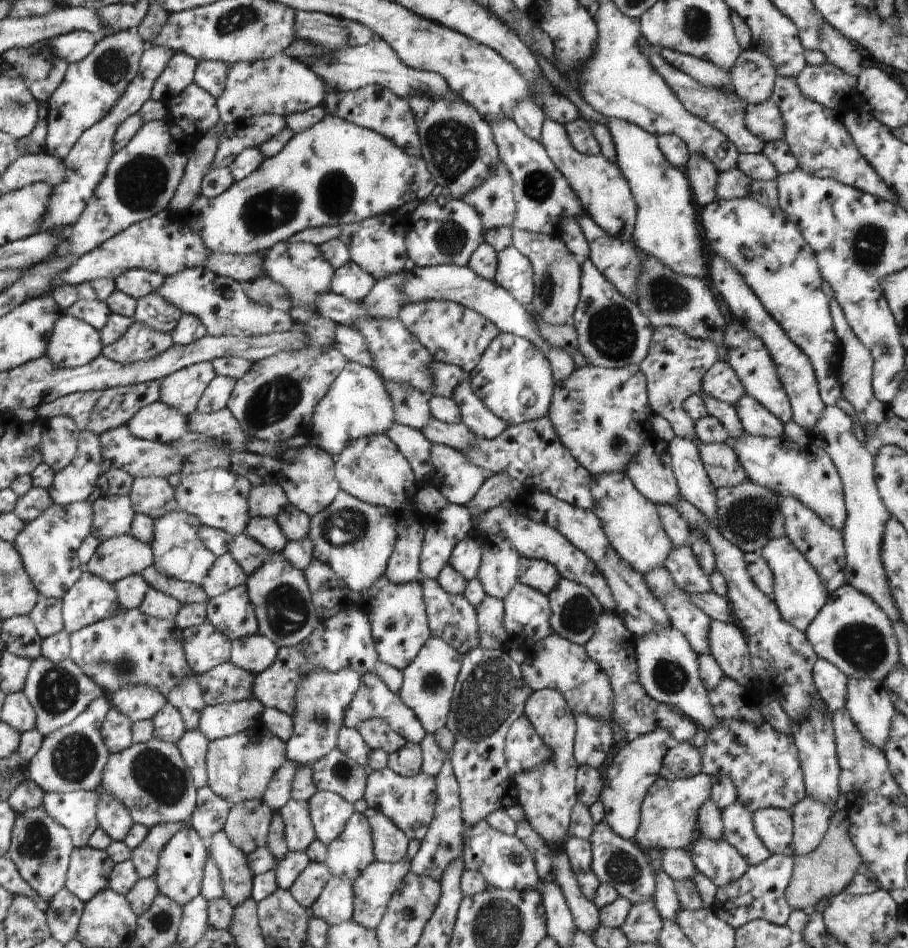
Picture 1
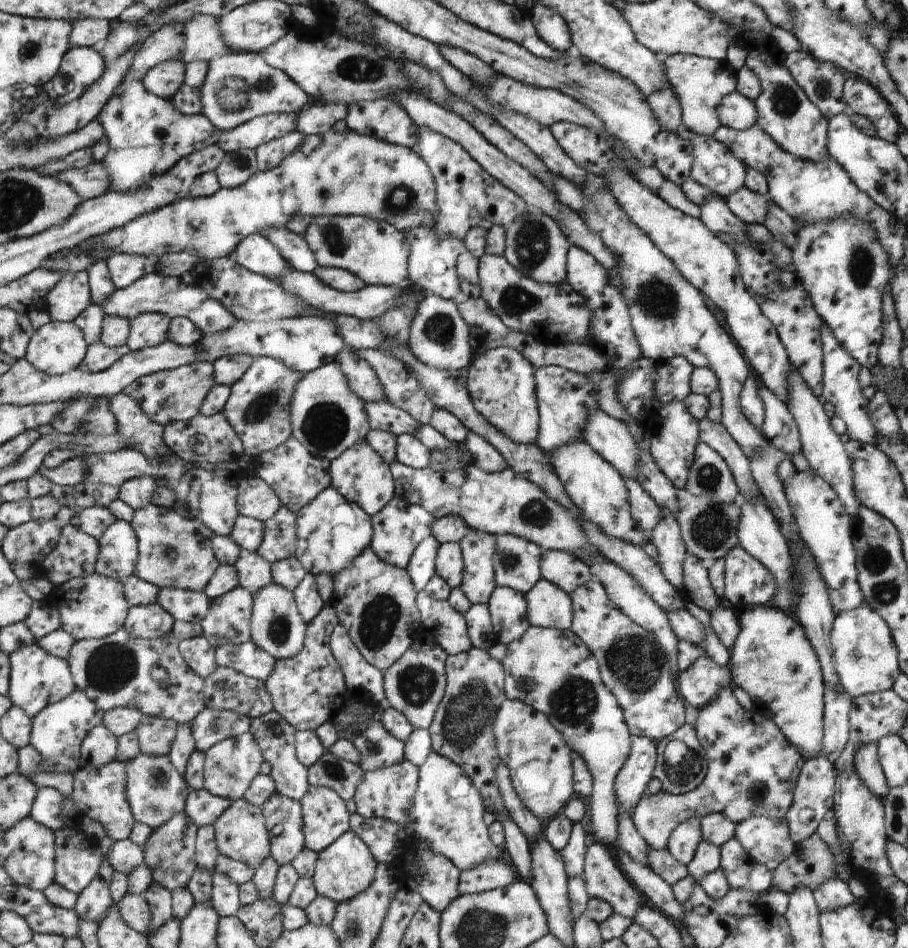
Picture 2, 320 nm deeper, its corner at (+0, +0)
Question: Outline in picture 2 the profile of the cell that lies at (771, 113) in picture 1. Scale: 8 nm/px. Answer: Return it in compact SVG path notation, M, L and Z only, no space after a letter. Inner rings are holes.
M738 91L727 94L717 106L717 115L723 127L741 131L750 129L758 121L758 110L753 100Z

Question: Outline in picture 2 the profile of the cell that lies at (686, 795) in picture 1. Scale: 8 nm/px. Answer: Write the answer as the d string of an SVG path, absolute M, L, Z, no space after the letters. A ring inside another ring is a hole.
M690 817L688 821L684 821L673 830L668 850L678 862L687 866L696 856L696 846L700 845L702 840L701 819Z

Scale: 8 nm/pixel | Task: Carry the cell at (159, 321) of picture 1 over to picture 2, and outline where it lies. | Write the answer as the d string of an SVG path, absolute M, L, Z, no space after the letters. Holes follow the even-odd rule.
M144 313L129 321L129 337L126 344L130 351L155 347L168 340L171 318L160 313Z

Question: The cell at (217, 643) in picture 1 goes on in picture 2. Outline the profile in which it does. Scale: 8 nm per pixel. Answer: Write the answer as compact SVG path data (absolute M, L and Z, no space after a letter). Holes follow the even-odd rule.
M205 636L181 640L180 651L190 668L203 679L209 677L218 667L215 648L210 646Z

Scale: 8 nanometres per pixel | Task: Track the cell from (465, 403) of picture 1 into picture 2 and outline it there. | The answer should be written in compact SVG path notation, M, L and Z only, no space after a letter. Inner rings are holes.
M469 431L464 446L472 456L472 464L487 473L497 473L506 467L506 461L499 452L481 436Z

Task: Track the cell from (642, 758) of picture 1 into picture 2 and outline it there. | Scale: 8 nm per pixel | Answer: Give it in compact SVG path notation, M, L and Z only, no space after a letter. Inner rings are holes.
M635 736L632 739L629 758L615 780L620 813L628 813L630 816L648 782L653 779L657 761L655 741L645 736Z

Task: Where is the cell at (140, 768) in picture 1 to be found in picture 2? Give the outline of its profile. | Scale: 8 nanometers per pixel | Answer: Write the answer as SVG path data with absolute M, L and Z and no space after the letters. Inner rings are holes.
M141 752L136 758L126 761L125 765L128 775L125 793L138 823L144 823L153 830L160 829L166 821L184 812L189 792L188 783L167 755L149 755Z

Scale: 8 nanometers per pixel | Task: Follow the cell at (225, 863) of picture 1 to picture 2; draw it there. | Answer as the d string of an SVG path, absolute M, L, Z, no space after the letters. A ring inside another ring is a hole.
M213 873L211 904L221 917L234 917L241 908L239 886L228 876Z

